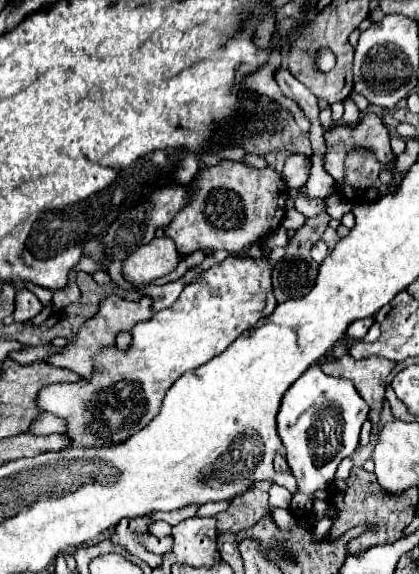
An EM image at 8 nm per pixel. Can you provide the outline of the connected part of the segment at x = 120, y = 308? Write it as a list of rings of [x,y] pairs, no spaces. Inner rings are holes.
[[[111,294],[111,296],[101,300],[99,310],[95,312],[95,316],[79,326],[77,334],[69,340],[69,344],[61,352],[55,352],[45,362],[55,366],[55,368],[67,368],[67,370],[71,370],[71,372],[75,372],[75,374],[79,374],[83,378],[89,378],[89,374],[93,372],[93,360],[89,356],[93,352],[97,352],[97,350],[103,350],[105,346],[113,346],[117,332],[131,330],[137,322],[143,322],[143,320],[147,320],[151,316],[153,316],[153,312],[151,312],[151,298],[149,296],[143,296],[141,300],[133,302],[133,300],[123,300],[123,298],[115,296],[115,294]]]

